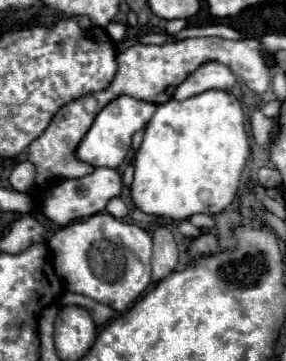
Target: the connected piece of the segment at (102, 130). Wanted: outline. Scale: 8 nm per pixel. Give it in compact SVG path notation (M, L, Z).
M119 96L113 102L109 102L97 116L93 126L89 128L89 132L85 134L85 138L81 140L79 148L77 148L77 156L85 162L89 162L91 166L99 168L99 166L107 166L107 168L119 168L131 148L131 138L137 130L141 130L151 116L155 114L155 104L151 102L141 102L137 98L131 96Z

